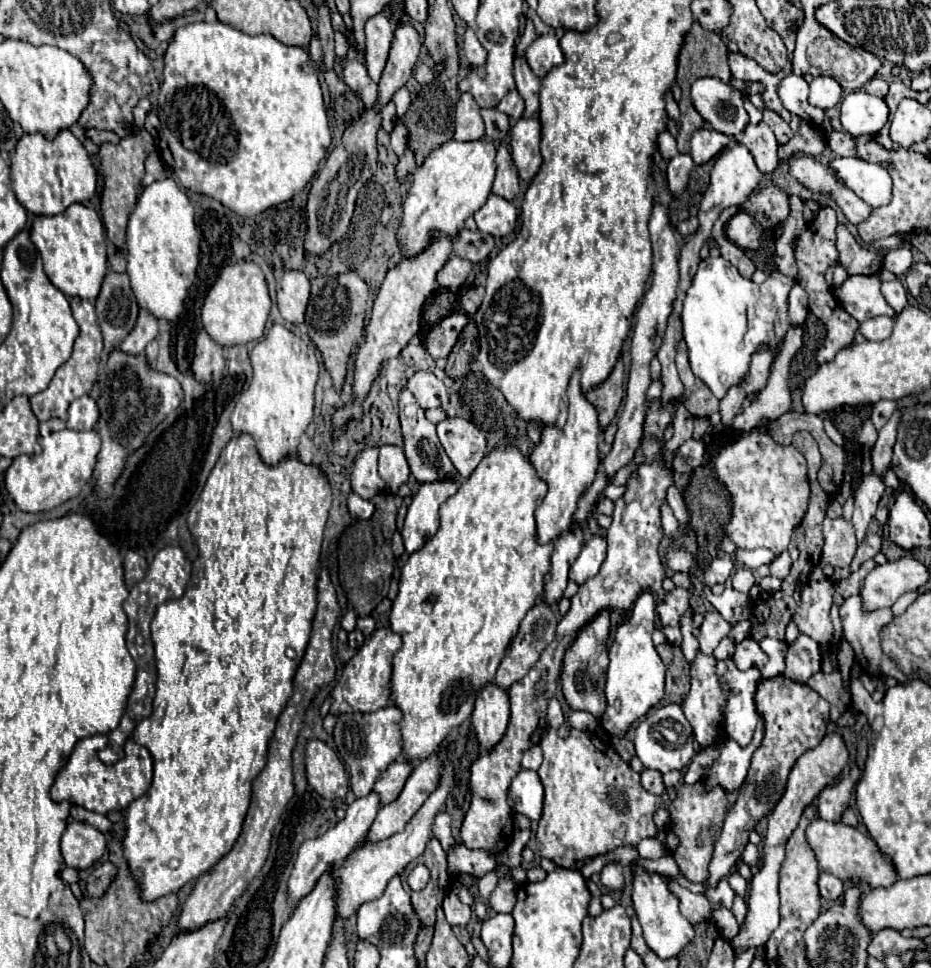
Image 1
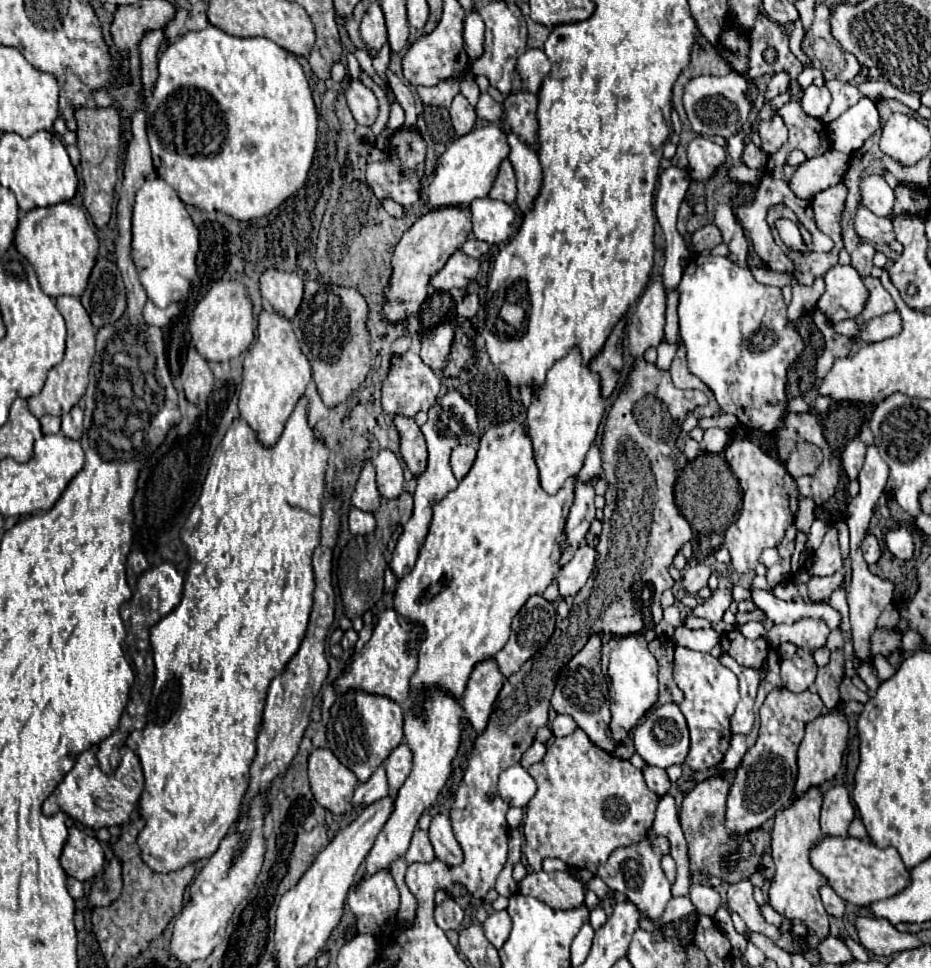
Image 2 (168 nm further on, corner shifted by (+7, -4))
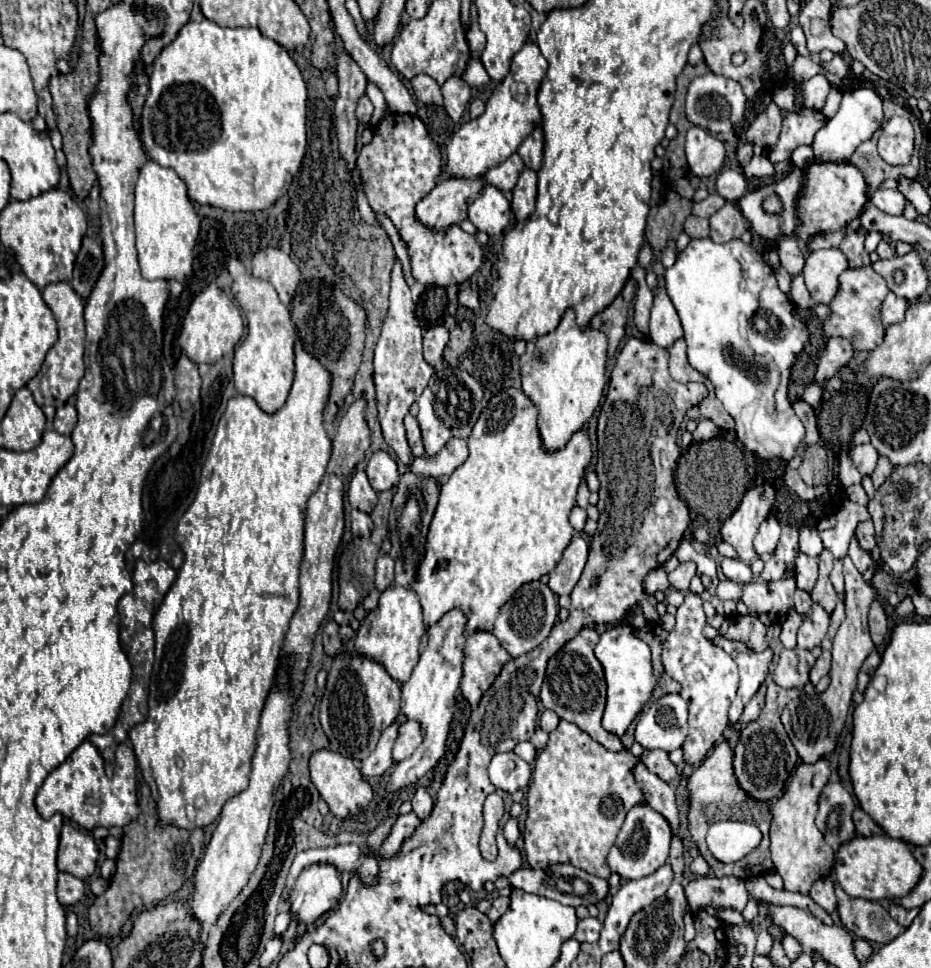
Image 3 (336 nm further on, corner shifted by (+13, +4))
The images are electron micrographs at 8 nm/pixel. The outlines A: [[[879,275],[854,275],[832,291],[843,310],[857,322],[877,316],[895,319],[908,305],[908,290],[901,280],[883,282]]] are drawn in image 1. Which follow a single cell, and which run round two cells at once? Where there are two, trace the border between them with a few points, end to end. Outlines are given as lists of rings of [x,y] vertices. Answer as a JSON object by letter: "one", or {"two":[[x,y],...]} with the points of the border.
{"A":{"two":[[882,283],[880,285],[882,296],[897,313]]}}

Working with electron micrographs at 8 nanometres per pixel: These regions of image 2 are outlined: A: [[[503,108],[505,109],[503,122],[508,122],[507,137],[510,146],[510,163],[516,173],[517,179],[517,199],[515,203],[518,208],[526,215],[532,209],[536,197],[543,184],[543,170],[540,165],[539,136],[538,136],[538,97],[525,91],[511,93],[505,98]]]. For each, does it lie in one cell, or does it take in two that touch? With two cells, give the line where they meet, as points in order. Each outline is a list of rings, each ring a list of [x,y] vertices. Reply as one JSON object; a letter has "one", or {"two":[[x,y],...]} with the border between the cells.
{"A":{"two":[[507,130],[510,130],[537,153]]}}

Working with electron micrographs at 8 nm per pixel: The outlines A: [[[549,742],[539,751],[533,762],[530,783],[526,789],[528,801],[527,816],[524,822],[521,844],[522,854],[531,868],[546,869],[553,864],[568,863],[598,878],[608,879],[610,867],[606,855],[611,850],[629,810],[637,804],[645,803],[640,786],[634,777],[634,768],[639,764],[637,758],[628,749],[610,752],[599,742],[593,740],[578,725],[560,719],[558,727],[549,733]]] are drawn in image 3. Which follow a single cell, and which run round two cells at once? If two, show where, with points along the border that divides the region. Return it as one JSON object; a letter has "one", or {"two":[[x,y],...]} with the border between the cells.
{"A":"one"}

